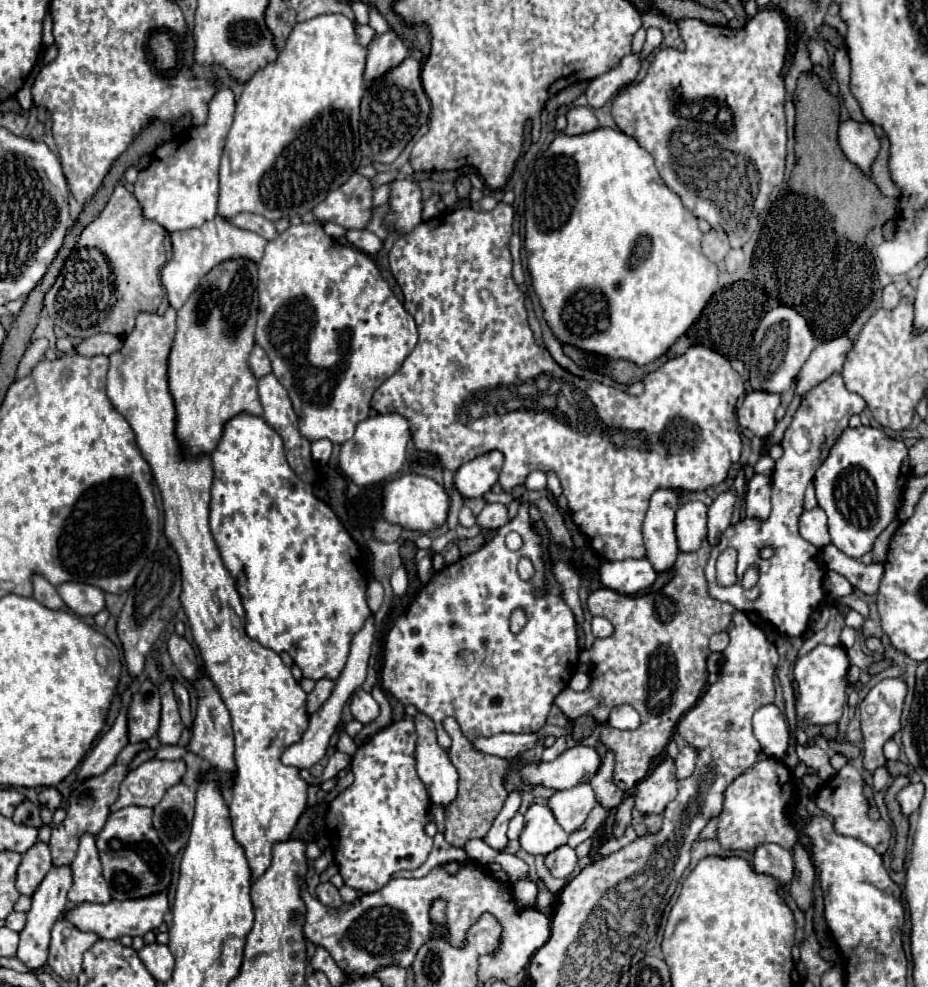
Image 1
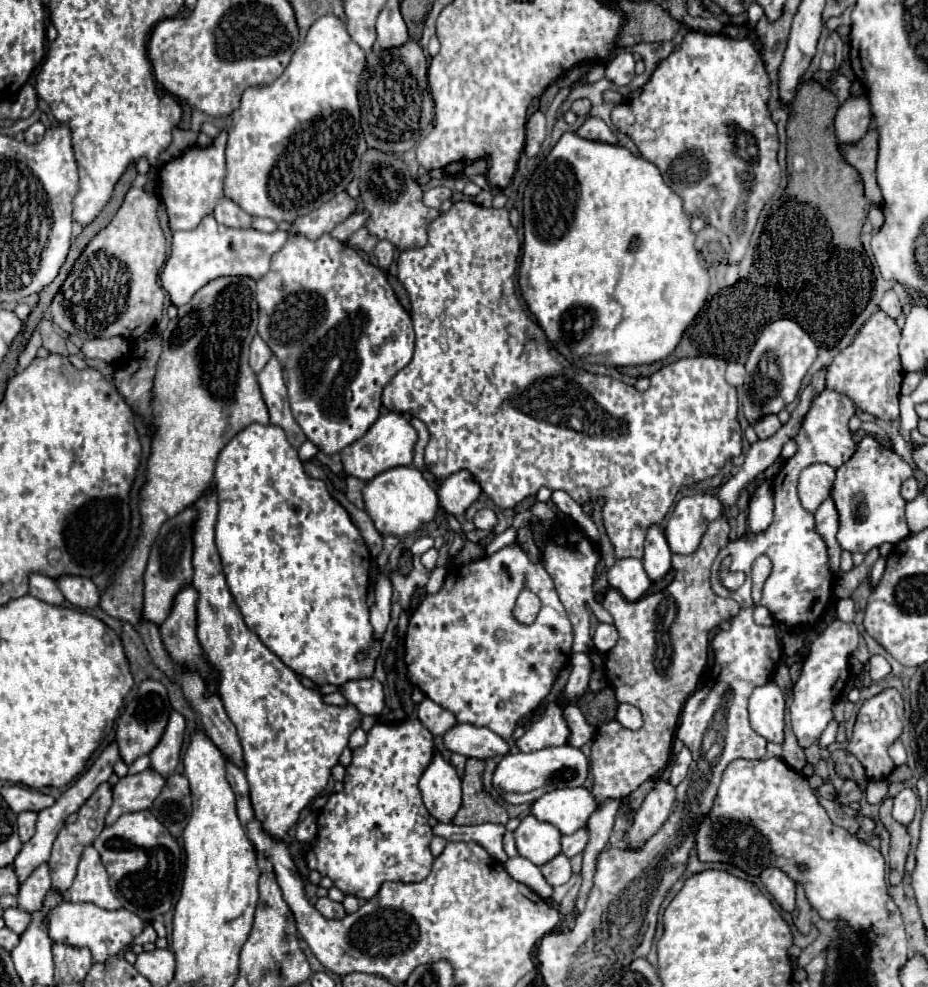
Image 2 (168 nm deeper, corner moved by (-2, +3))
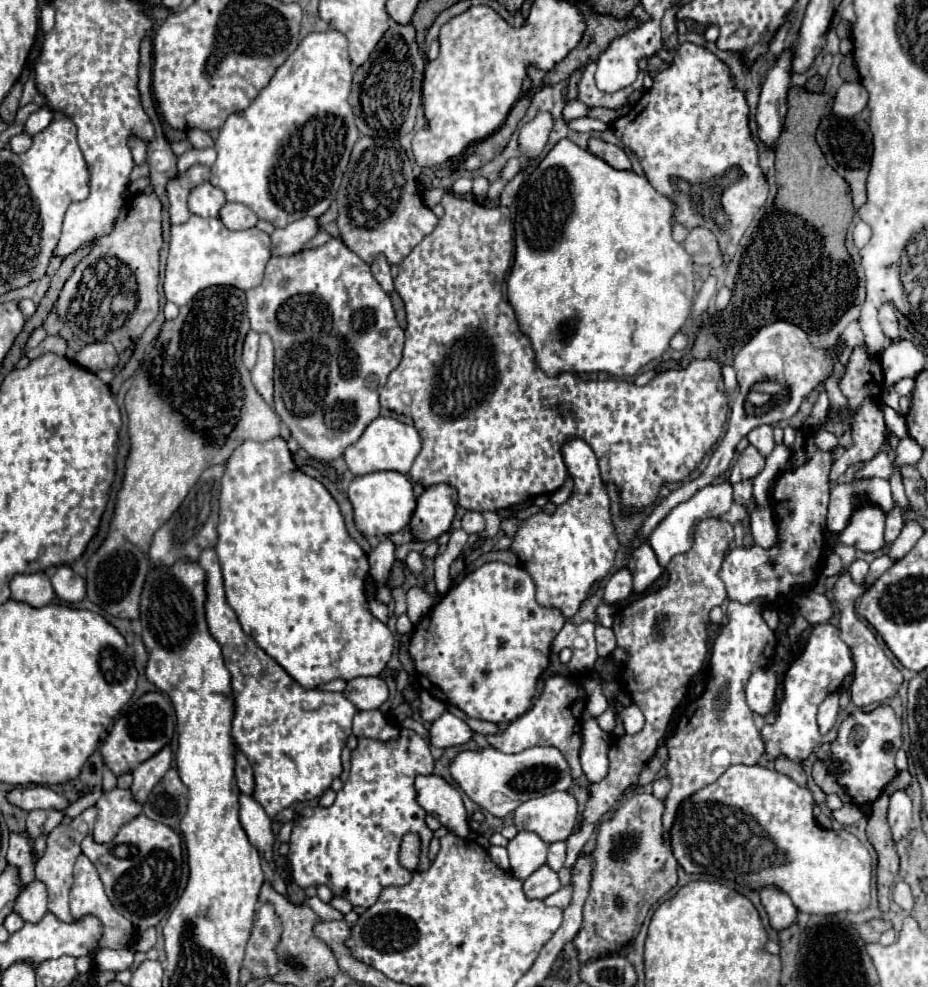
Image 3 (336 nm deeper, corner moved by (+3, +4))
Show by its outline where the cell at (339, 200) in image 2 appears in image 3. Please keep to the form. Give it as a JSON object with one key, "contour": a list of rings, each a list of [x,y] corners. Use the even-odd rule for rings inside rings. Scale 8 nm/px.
{"contour":[[[303,217],[295,223],[289,223],[283,229],[275,229],[271,233],[271,255],[287,257],[301,251],[301,247],[317,235],[317,219]]]}

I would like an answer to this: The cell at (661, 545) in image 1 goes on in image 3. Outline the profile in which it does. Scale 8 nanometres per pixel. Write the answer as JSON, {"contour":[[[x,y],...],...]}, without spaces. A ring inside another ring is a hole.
{"contour":[[[647,543],[633,551],[627,569],[629,569],[629,573],[633,573],[633,591],[635,593],[643,593],[661,575],[657,557]]]}

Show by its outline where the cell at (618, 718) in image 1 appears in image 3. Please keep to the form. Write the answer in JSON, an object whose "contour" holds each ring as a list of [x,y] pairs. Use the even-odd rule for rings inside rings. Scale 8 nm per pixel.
{"contour":[[[631,705],[627,709],[621,711],[621,719],[623,719],[623,725],[625,725],[625,731],[627,735],[635,735],[643,729],[645,725],[645,717],[641,713],[641,709],[637,709],[637,705]]]}

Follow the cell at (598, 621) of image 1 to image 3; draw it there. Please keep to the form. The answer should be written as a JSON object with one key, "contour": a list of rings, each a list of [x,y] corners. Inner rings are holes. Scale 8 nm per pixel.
{"contour":[[[597,625],[597,629],[595,629],[595,641],[597,641],[597,653],[599,653],[601,657],[611,655],[611,651],[617,647],[613,629],[603,627],[603,625]]]}

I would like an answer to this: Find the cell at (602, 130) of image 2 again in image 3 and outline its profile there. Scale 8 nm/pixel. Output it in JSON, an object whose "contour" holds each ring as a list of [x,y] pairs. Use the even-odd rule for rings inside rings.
{"contour":[[[591,139],[591,143],[589,143],[589,151],[595,155],[595,157],[599,157],[599,159],[603,159],[607,165],[611,165],[613,169],[631,169],[631,161],[629,161],[629,157],[625,155],[625,151],[621,149],[621,147],[617,147],[617,145],[611,145],[611,143],[605,143],[605,141],[601,141],[601,139]]]}

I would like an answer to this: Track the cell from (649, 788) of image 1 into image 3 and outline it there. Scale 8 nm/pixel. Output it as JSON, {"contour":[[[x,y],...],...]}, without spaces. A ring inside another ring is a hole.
{"contour":[[[637,793],[629,797],[609,821],[603,821],[597,831],[597,843],[591,851],[593,857],[593,871],[591,871],[591,889],[587,895],[587,901],[583,905],[583,923],[573,939],[577,959],[579,963],[589,963],[597,957],[605,957],[613,951],[617,951],[621,945],[627,945],[633,941],[641,929],[643,919],[647,917],[647,911],[653,903],[657,903],[665,893],[669,893],[677,885],[677,861],[671,853],[671,847],[667,845],[663,837],[663,801],[655,799],[651,793]]]}

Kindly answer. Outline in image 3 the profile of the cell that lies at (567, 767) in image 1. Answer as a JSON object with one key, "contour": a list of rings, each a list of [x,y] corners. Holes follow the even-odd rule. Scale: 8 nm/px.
{"contour":[[[493,747],[475,751],[467,749],[453,757],[449,771],[471,801],[499,819],[507,817],[521,803],[533,797],[541,797],[551,791],[567,791],[573,781],[565,757],[555,747],[531,747],[513,755],[501,753]]]}

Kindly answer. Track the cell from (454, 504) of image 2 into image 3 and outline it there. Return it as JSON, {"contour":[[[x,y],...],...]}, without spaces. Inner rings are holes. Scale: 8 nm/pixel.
{"contour":[[[433,485],[417,497],[409,529],[415,541],[433,541],[449,531],[455,517],[457,491],[449,485]]]}

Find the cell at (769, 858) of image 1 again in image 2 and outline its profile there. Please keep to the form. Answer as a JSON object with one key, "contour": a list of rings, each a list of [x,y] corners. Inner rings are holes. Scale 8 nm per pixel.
{"contour":[[[766,868],[766,870],[762,870],[760,880],[764,882],[764,886],[768,888],[768,892],[776,898],[776,902],[784,910],[788,910],[788,912],[794,910],[794,890],[796,890],[796,882],[784,870]]]}

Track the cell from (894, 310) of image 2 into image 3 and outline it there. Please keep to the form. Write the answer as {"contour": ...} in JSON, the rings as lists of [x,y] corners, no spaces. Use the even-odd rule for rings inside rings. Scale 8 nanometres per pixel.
{"contour":[[[883,305],[879,309],[879,323],[883,327],[883,333],[895,341],[899,337],[899,325],[897,325],[897,317],[895,317],[895,307],[893,305]]]}

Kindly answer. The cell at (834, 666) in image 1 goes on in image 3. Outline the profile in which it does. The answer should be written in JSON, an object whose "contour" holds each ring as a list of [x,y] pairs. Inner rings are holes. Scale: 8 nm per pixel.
{"contour":[[[817,625],[807,643],[803,653],[793,661],[789,671],[785,673],[783,681],[783,701],[779,705],[779,715],[775,717],[775,723],[763,725],[761,739],[765,743],[765,755],[769,761],[775,761],[777,757],[785,755],[791,761],[805,761],[815,747],[821,745],[821,733],[817,727],[817,707],[819,703],[835,693],[843,679],[853,671],[853,657],[849,653],[849,647],[841,641],[839,629],[835,625]]]}

